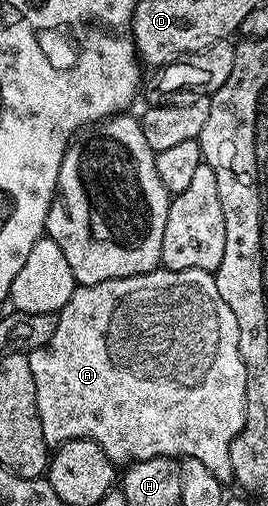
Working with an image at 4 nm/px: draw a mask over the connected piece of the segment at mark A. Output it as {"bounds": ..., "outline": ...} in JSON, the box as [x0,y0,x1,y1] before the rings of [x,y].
{"bounds":[28,267,247,483],"outline":[[[164,267],[153,269],[143,275],[131,275],[119,279],[107,279],[94,285],[78,285],[67,299],[67,303],[57,314],[55,335],[41,349],[28,354],[31,375],[35,379],[35,395],[39,407],[39,419],[43,423],[43,439],[51,447],[74,441],[87,439],[99,443],[103,451],[114,463],[132,463],[156,457],[172,457],[174,459],[199,459],[215,479],[223,483],[233,481],[231,471],[231,443],[239,431],[243,431],[245,412],[247,411],[247,367],[243,367],[243,355],[239,351],[239,323],[235,323],[235,314],[231,307],[223,303],[223,295],[219,295],[217,278],[213,273],[202,269],[187,271],[171,271]]]}

